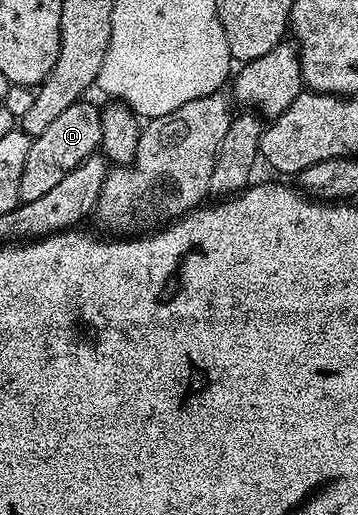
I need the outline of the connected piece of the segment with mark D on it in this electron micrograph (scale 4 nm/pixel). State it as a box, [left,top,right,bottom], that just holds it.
[20,99,102,202]

